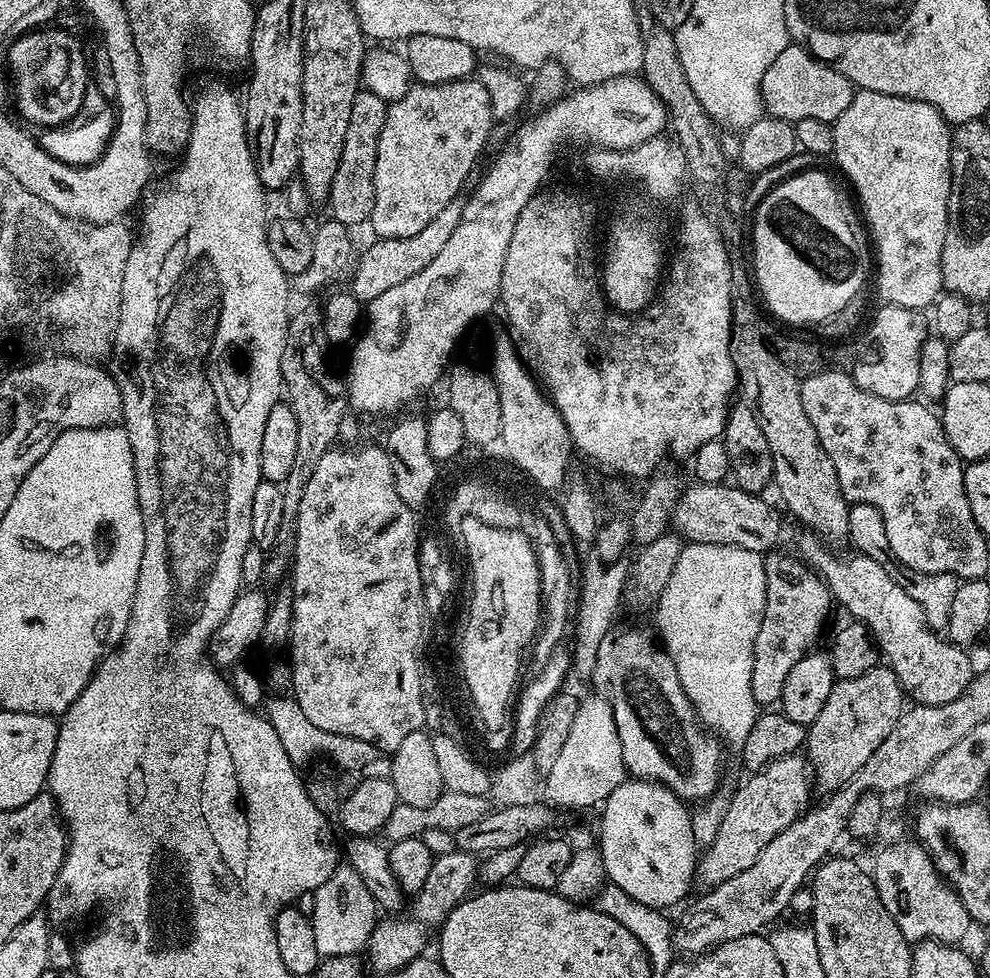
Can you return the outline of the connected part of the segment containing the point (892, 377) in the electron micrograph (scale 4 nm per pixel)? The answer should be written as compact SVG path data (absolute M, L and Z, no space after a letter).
M884 304L867 321L868 329L860 340L856 361L850 367L853 382L866 394L878 394L878 398L907 400L918 392L918 354L930 335L930 324L923 311Z

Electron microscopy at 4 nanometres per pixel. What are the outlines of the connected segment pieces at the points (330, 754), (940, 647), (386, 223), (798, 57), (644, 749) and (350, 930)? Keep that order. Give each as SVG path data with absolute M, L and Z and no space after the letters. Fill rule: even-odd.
M276 694L272 697L266 704L268 721L274 726L279 740L282 741L282 750L286 750L290 762L296 765L297 769L304 770L311 760L325 756L326 759L333 760L338 767L345 768L348 772L365 771L364 773L367 773L369 771L367 768L376 759L381 759L380 749L374 747L370 742L362 742L358 738L318 730L318 726L314 726L314 722L310 722L310 718L306 718L306 714L302 714L302 706L298 706L298 702L291 695ZM272 697L274 697L273 700Z
M697 483L696 488L685 487L680 493L678 502L672 508L670 524L673 529L685 541L693 544L733 544L742 546L746 550L754 550L761 554L767 554L779 549L780 544L787 540L796 543L795 555L803 560L821 580L828 586L833 601L843 611L847 612L853 620L861 620L868 627L872 639L876 641L879 655L886 659L887 667L891 668L893 674L900 680L900 687L917 704L929 704L930 706L942 706L946 702L954 702L968 688L968 683L973 678L972 660L967 656L963 647L957 646L951 640L945 638L937 629L930 627L926 622L926 616L922 614L922 608L898 582L889 574L887 567L874 558L851 554L852 556L835 556L833 549L825 544L814 532L796 526L796 529L787 528L784 520L780 517L779 507L771 508L763 499L763 495L755 492L743 492L742 489L733 486L731 483L722 484L701 484Z
M476 78L445 84L413 83L407 94L391 101L378 138L378 162L374 162L374 210L370 228L376 231L375 235L381 240L410 238L410 234L418 234L418 230L430 226L430 222L461 195L460 187L467 182L480 151L488 144L492 124L490 95Z
M795 42L789 43L788 48L782 50L782 54L778 54L778 58L774 58L774 62L770 62L770 66L766 66L766 74L762 74L760 83L760 102L763 111L779 120L793 122L802 118L818 118L834 122L840 117L842 110L846 110L846 106L850 106L853 95L854 86L843 74L834 70L832 65L816 59L807 48L802 48Z
M620 628L609 631L602 638L602 646L598 646L598 662L593 670L590 680L594 682L600 689L603 695L610 702L610 706L614 710L614 726L618 726L618 738L622 741L622 758L624 759L625 769L633 777L641 780L655 780L656 783L670 789L673 794L680 797L685 802L693 802L692 800L700 800L696 802L704 802L709 798L717 795L720 784L720 748L722 744L719 739L711 731L705 729L700 722L700 717L697 716L694 706L690 702L690 698L684 690L682 690L682 682L678 682L678 672L674 670L674 664L667 652L658 643L657 637L651 631L643 632L640 628Z
M341 866L333 876L326 878L326 882L322 882L322 886L316 888L315 893L315 909L311 918L318 954L322 958L354 956L367 949L368 939L378 923L378 906L370 890L366 890L364 879L351 866Z

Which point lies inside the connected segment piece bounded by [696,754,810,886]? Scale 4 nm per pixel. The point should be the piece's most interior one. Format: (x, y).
(771, 799)

